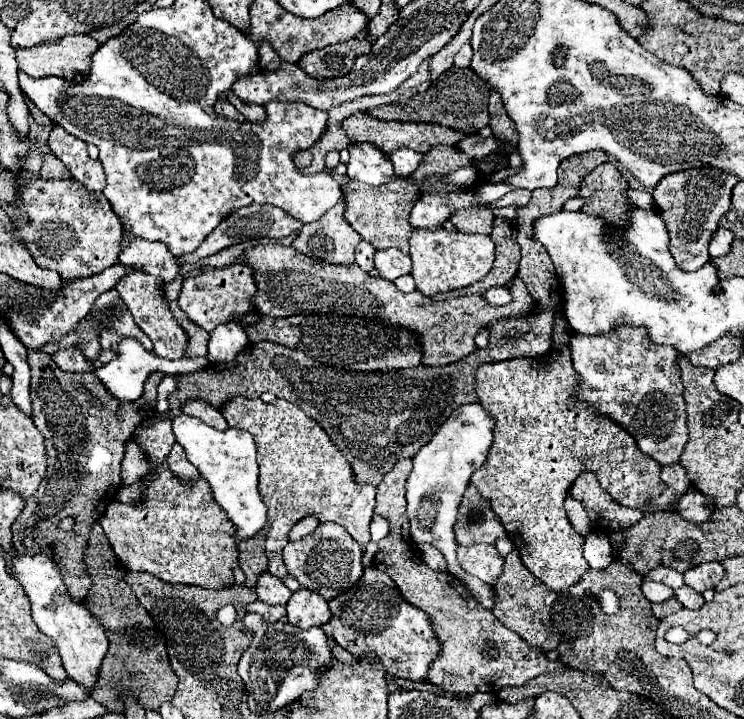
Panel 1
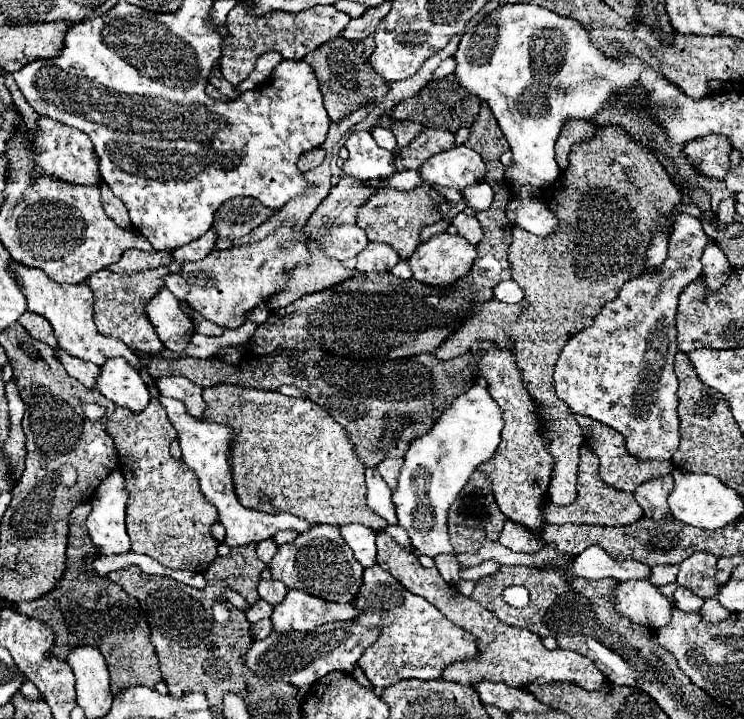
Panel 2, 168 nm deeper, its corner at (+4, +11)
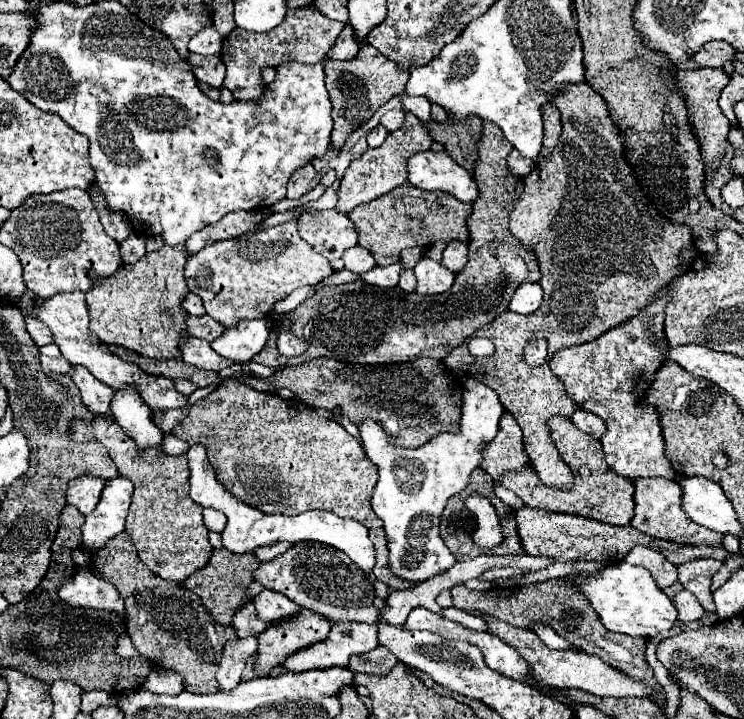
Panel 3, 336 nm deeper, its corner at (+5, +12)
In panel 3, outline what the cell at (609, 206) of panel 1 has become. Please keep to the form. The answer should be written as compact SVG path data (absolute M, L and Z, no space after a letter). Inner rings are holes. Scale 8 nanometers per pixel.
M576 84L564 88L562 94L554 96L552 104L562 114L560 142L550 158L540 156L536 160L534 170L524 178L522 196L510 212L510 232L520 240L522 246L534 252L538 260L544 300L538 312L522 316L506 310L502 312L502 316L498 316L498 320L492 320L490 324L486 324L486 328L474 332L474 338L484 336L494 342L496 350L492 356L472 356L466 348L468 340L464 340L458 348L454 348L454 352L446 356L444 364L450 370L458 370L464 364L474 366L474 372L470 372L470 376L490 386L498 394L506 412L510 412L518 420L518 426L524 432L526 452L542 484L550 488L570 490L574 482L574 472L570 472L570 466L558 456L558 448L554 448L554 442L550 440L550 428L546 428L546 420L550 416L570 418L576 412L576 404L566 396L562 382L550 372L548 360L554 352L574 344L590 342L602 332L636 316L662 284L684 272L680 268L680 250L692 244L692 230L688 228L688 224L674 224L672 220L666 220L642 192L634 176L632 164L626 160L624 154L626 142L622 130L610 118L610 108L608 104L604 104L598 92L594 92L588 84ZM532 340L548 342L548 358L540 366L530 366L524 360L524 348Z

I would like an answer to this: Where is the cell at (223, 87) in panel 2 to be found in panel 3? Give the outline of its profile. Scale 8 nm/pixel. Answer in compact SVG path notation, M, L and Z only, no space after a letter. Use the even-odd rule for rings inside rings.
M190 54L190 64L194 66L194 74L200 82L206 82L214 88L222 88L224 82L224 62L218 54L214 56L202 56L202 54Z

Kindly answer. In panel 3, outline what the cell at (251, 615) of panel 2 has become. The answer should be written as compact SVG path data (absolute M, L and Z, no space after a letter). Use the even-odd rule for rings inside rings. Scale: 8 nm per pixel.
M248 602L234 614L232 626L236 628L238 636L258 636L268 624L262 624L262 620L258 620L258 614L254 612L254 604Z

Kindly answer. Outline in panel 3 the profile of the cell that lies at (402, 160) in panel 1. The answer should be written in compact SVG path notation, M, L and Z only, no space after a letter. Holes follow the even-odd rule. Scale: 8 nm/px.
M376 126L374 130L370 130L370 132L368 132L368 146L370 146L370 148L378 148L378 146L386 140L386 136L388 136L386 128Z

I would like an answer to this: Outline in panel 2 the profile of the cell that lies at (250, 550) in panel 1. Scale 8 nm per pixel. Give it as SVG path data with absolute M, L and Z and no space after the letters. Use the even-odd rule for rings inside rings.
M247 545L243 549L231 549L229 555L213 561L203 571L203 577L209 583L213 583L213 581L227 583L227 587L231 587L233 591L243 595L251 607L259 601L257 585L259 585L261 573L265 569L267 569L267 565L263 561L259 561L259 557L255 553L255 545Z

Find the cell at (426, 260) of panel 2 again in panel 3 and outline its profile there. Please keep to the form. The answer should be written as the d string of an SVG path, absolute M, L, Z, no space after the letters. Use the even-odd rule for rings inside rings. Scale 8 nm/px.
M422 256L414 266L414 274L418 278L418 294L440 294L446 292L454 284L454 272L450 272L442 262L430 260Z

